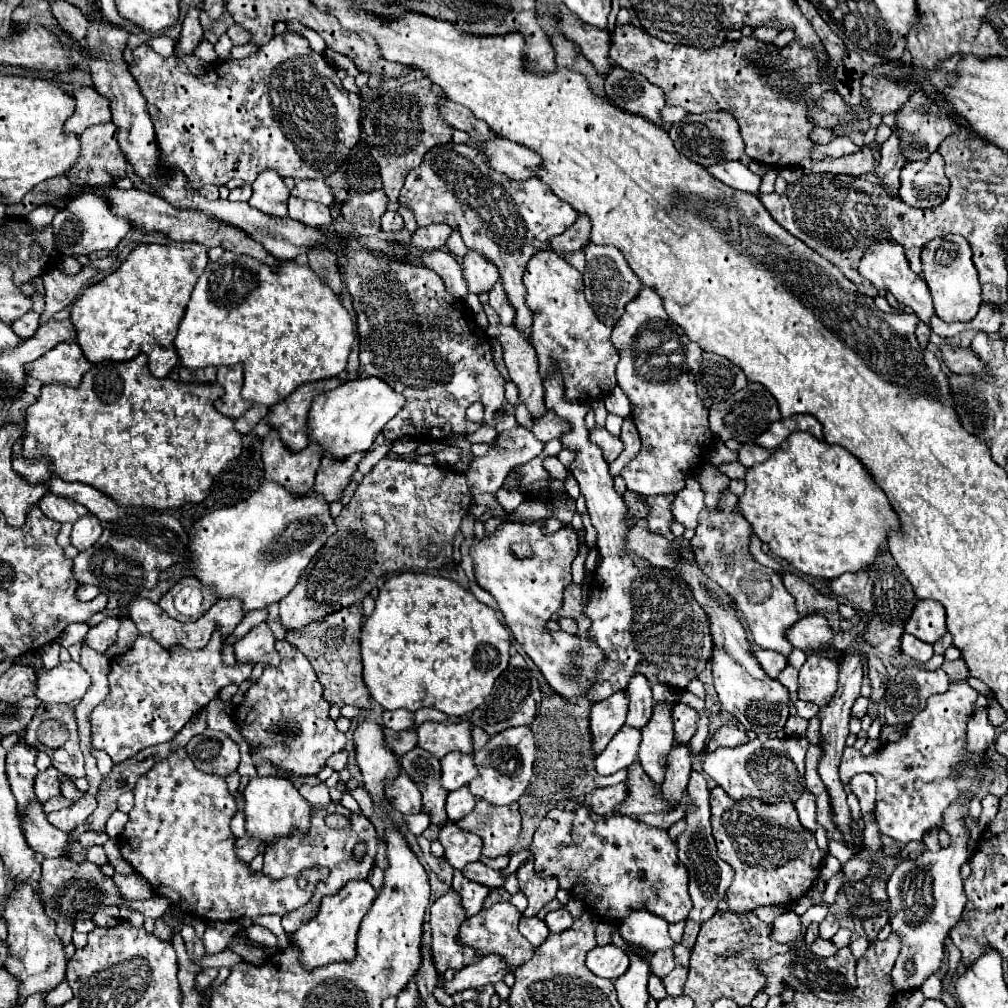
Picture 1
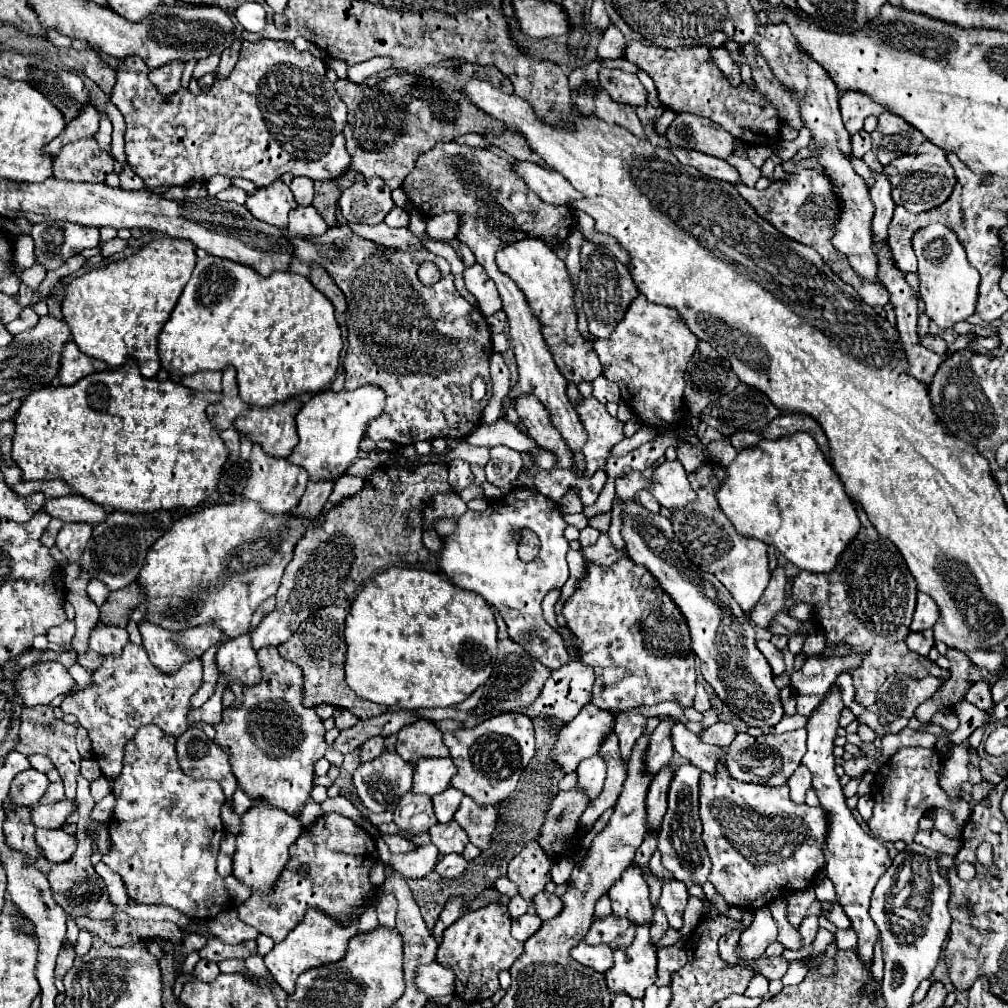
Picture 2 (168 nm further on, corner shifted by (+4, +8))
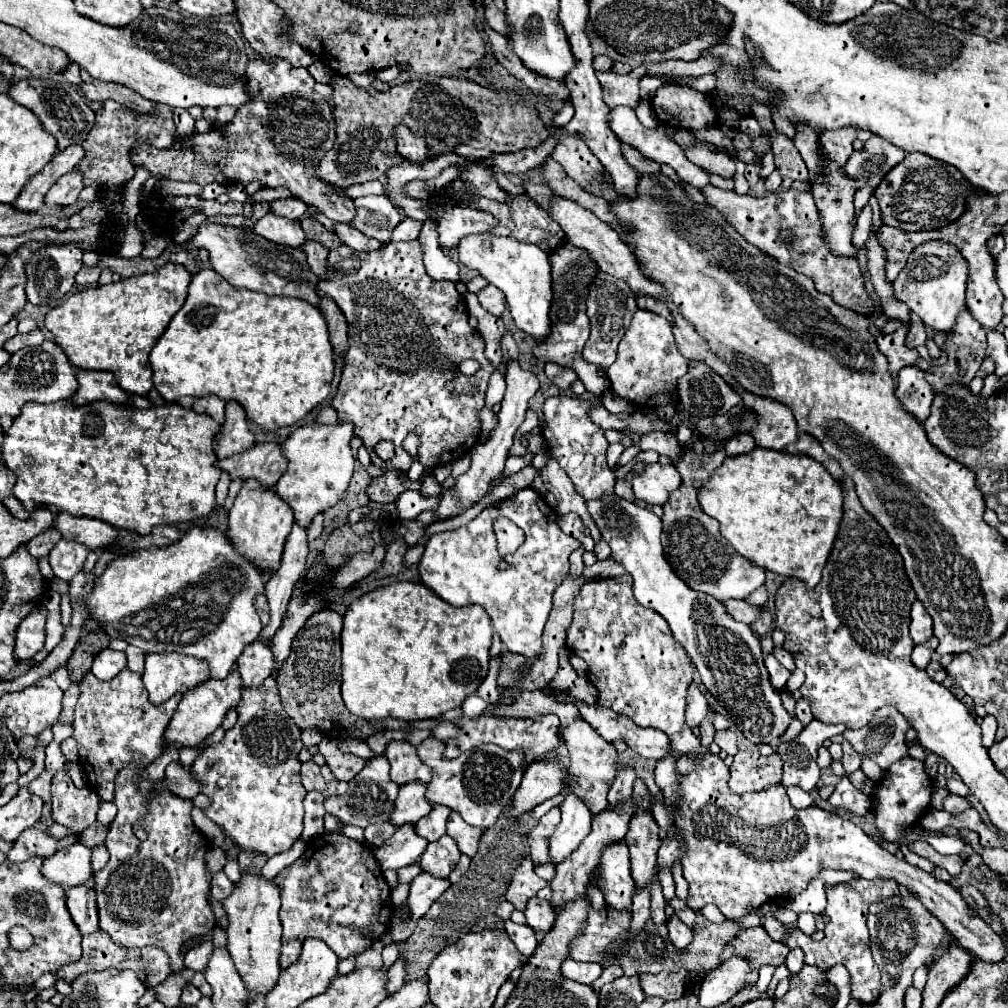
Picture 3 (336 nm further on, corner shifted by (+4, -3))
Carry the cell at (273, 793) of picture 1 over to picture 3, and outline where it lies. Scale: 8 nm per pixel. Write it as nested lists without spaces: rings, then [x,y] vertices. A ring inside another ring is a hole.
[[[251,868],[241,872],[241,880],[235,884],[231,896],[223,900],[223,906],[229,916],[227,926],[227,950],[245,980],[245,986],[259,992],[269,992],[279,978],[279,950],[281,950],[281,888],[273,878],[265,878],[261,870],[253,872]]]

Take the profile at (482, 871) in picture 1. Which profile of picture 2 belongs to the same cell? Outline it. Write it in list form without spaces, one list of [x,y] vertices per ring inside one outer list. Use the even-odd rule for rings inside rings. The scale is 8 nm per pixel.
[[[445,855],[445,857],[441,857],[439,863],[435,865],[435,871],[437,871],[441,877],[447,877],[447,879],[459,877],[465,869],[467,869],[467,861],[465,861],[461,855]]]

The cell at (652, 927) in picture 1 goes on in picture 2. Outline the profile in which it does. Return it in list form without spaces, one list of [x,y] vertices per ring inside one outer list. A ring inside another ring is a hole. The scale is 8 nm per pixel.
[[[633,863],[621,873],[621,879],[609,889],[613,913],[627,917],[631,923],[643,925],[653,919],[653,907],[649,903],[649,887],[641,869]]]

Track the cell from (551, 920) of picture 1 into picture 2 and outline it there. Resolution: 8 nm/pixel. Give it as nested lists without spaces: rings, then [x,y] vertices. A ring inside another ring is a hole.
[[[541,891],[533,897],[533,905],[535,905],[535,913],[547,921],[547,919],[553,919],[555,915],[561,913],[563,909],[563,903],[561,899],[555,895],[555,893],[547,893],[547,891]]]

